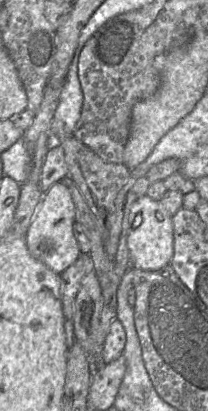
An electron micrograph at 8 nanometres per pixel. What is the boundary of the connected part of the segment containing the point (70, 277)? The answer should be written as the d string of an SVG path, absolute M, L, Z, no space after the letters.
M81 254L61 274L61 299L66 319L73 320L75 299L80 289L82 278L94 270L94 262L89 254Z

